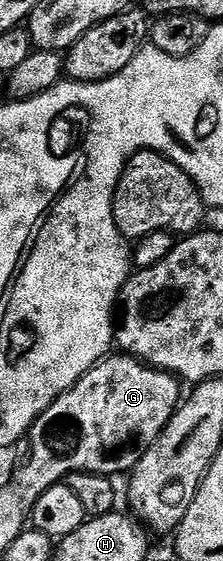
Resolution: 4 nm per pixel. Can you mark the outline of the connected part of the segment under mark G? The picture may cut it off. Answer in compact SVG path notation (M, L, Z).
M110 355L38 418L31 432L31 444L37 447L37 452L53 456L53 464L49 464L49 468L53 468L53 476L59 476L63 481L72 472L91 472L108 477L112 477L113 472L128 473L140 461L142 453L160 438L182 403L180 387L177 377L170 376L168 372L151 368L131 356Z

